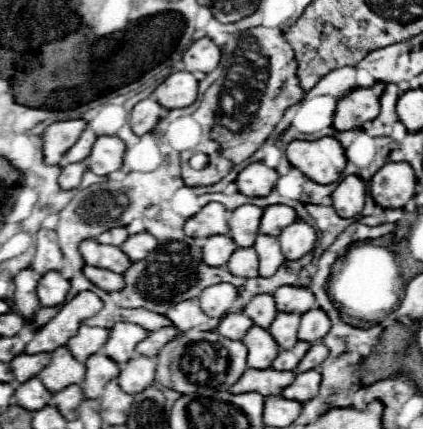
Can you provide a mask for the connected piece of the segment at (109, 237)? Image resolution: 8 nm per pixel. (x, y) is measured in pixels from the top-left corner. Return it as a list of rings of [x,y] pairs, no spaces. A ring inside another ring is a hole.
[[[110,228],[110,230],[106,230],[104,234],[100,234],[96,240],[102,242],[102,244],[114,244],[114,246],[120,246],[126,238],[128,238],[126,228]]]

